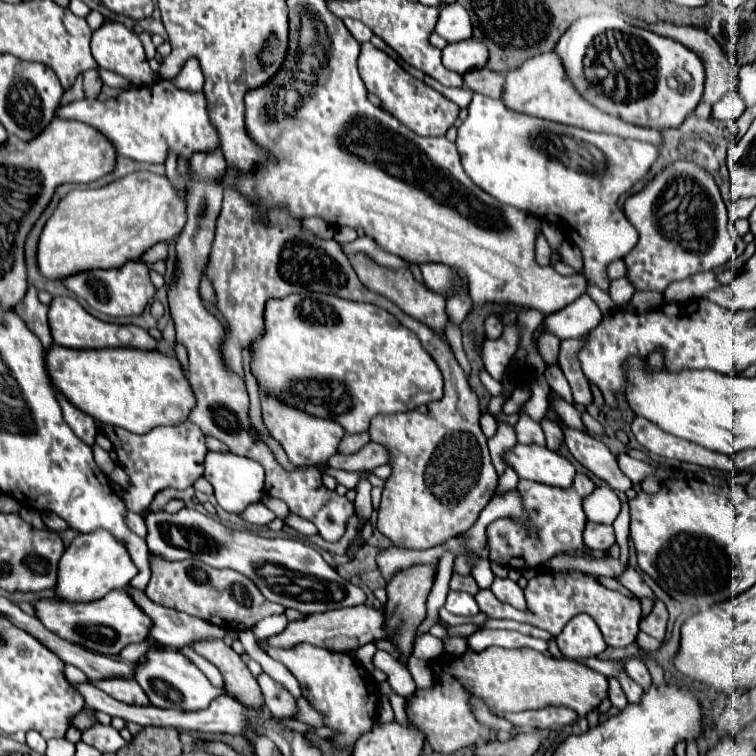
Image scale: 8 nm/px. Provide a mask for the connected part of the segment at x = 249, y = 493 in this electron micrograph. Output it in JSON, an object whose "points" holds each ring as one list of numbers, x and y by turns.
{"points":[[208,452,204,460,204,478,214,486,218,504,230,514,244,512,248,504,258,502,264,496,264,468,250,458,242,458,230,452]]}

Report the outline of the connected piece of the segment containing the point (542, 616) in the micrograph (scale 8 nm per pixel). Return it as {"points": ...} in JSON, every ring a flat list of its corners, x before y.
{"points":[[572,570,572,572,544,572,528,580,526,586,526,610,516,610,510,604,500,602,490,590,480,590,474,600,478,602,478,608,488,618,512,618,512,620,531,624,550,632,556,637,572,616,576,614,588,614,598,625,604,642,614,648,628,646,638,636,638,622,640,622,640,600,638,598,626,598,624,594,610,590,602,586,592,574]]}

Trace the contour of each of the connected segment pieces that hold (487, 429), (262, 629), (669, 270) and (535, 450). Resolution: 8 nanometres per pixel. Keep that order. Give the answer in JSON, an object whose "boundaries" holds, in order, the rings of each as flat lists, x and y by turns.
{"boundaries":[[[482,414,482,418,480,418,480,428,482,428,482,432,484,432,486,438,492,438,492,436,496,434,498,424,496,424,494,416,490,416,490,414]],[[272,615,258,622,252,631,256,639,263,639,282,632,288,624,286,615]],[[680,160,662,168,638,194,626,198,624,214,640,234,638,244,624,256,628,280,636,290,664,292,670,282,706,270,706,256,712,256,712,270,734,256,734,240,728,234,728,210,720,188,712,174,696,162]],[[516,444,502,458,506,466,512,468,520,478,548,486,570,488,576,474,574,466,564,456,548,450,546,446,540,448,534,444]]]}

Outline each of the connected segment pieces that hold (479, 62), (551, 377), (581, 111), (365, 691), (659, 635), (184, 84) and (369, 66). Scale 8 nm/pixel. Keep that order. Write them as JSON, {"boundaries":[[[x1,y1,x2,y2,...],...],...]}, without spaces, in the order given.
{"boundaries":[[[474,38,454,42,442,50,442,62,448,70,454,70,458,74,466,74,470,70,478,70,478,68,486,66,488,48]],[[548,365,544,376,552,390,563,397,568,403,574,405,571,388,558,365]],[[546,52,542,56,532,56,530,60,526,60,526,64,516,68,514,72,508,72,502,100,514,112,522,112,522,114,528,114,528,116,552,120,552,122,566,124,566,126,578,126,578,128,592,130,592,132,616,134,616,136,622,136,622,138,638,138,638,140,644,140,644,142,652,142,656,146,662,144,662,136,660,136,658,130,648,130,648,128,642,128,642,126,626,124,624,120,614,118,614,116,602,112,602,110,594,108,588,100,584,100,580,96,580,92,574,88,574,84,570,84,570,78,566,76,566,70,562,68,562,62,558,60,556,52]],[[266,644,262,648,268,656,282,662,300,682,304,696,312,702,316,710,326,716,326,726,338,730,340,734,332,738,338,748,352,746,362,732,368,732,376,720,378,690,370,672,366,672,354,658,342,652,330,652,310,644,296,644,294,648,274,648]],[[658,600,656,604,654,604,654,608,652,608,652,612,640,622,640,630,644,632,644,634,648,634,648,636,652,636,652,638,656,638,656,640,664,640,664,636,666,636,666,622,668,622,668,610,666,610,666,606]],[[188,58,184,68,180,70,180,74,172,80,178,88,202,88,204,84,204,78,202,78,202,70,200,70,200,64,196,58]],[[362,46,358,58,358,70,368,92,376,94,382,100,384,110,390,112,394,118,398,118,418,136,422,136,422,132,446,132,458,118,460,108,452,100,448,100,434,88,426,86,424,82,416,80,414,76,410,76,398,62,394,62,388,54,384,54,374,46]]]}

